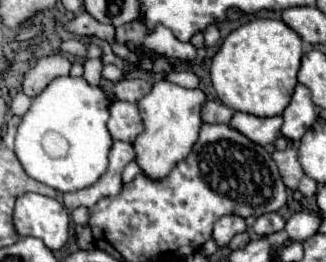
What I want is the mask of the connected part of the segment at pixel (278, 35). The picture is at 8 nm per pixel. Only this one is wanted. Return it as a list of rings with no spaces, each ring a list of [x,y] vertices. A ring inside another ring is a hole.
[[[251,19],[231,31],[211,63],[211,83],[223,105],[257,117],[281,115],[297,85],[303,41],[281,19]]]

